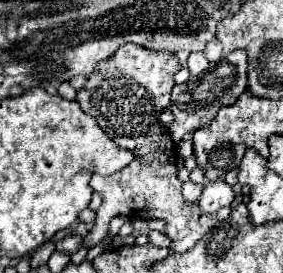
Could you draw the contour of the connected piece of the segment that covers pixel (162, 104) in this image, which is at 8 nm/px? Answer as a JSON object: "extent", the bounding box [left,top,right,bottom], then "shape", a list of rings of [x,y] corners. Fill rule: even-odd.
{"extent":[76,43,230,253],"shape":[[[126,43],[114,53],[114,57],[102,61],[88,77],[86,85],[78,91],[76,101],[80,103],[80,109],[92,115],[114,143],[134,153],[134,161],[118,173],[112,173],[110,177],[94,175],[90,179],[92,189],[102,195],[104,203],[96,213],[92,231],[84,237],[84,245],[88,249],[96,247],[108,237],[108,223],[120,213],[132,219],[162,219],[166,223],[166,235],[172,239],[172,253],[192,249],[216,223],[230,215],[230,207],[218,210],[216,215],[202,213],[198,205],[188,205],[182,197],[174,143],[168,129],[160,123],[160,113],[170,107],[170,91],[178,71],[180,63],[176,55]]]}

